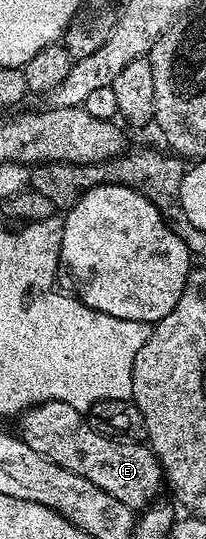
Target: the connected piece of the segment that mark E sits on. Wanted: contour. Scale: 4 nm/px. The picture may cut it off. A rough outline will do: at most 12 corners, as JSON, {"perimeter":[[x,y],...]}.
{"perimeter":[[62,401],[29,407],[19,439],[122,505],[157,502],[160,460],[98,433]]}

